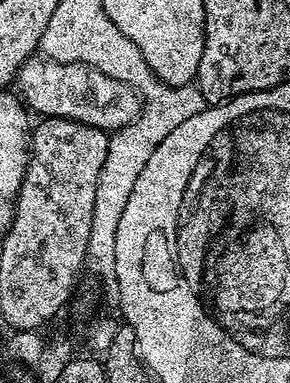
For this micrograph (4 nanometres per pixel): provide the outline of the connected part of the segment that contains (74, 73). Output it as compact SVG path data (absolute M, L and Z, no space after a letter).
M36 55L28 58L19 69L17 78L18 96L32 114L40 113L40 118L60 117L77 123L92 125L104 131L114 131L133 123L143 110L143 99L139 92L129 83L121 83L121 79L113 79L105 75L105 71L97 71L97 67L85 63L65 63L64 61L52 61L51 58Z

